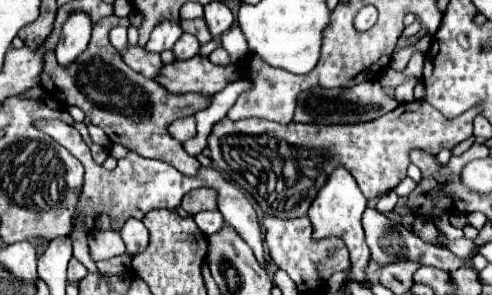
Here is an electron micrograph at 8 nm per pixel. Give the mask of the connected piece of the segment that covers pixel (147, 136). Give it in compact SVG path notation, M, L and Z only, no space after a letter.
M107 16L105 20L99 20L93 24L91 44L87 50L69 66L59 66L55 52L47 50L43 56L43 70L41 70L41 86L43 90L59 100L59 92L63 94L65 104L79 106L85 116L99 126L111 142L125 146L127 150L133 150L141 154L143 158L157 158L161 162L171 164L181 174L193 174L199 170L199 162L189 156L185 150L177 152L177 148L183 148L181 142L175 142L169 134L169 124L177 118L185 118L189 114L195 114L211 104L211 98L199 96L199 94L169 94L165 88L161 88L155 80L149 80L137 72L133 72L119 52L109 42L109 30L115 24L129 26L127 18Z

